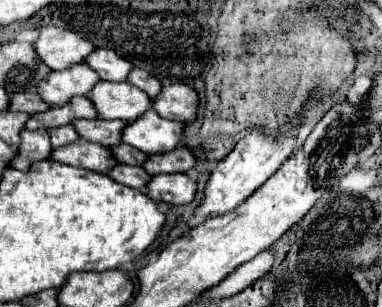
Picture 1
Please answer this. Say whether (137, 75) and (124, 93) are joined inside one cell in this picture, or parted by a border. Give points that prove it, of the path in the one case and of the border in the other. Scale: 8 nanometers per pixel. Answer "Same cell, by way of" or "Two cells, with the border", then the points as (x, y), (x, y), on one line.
Two cells, with the border (128, 82), (134, 84), (154, 99)

